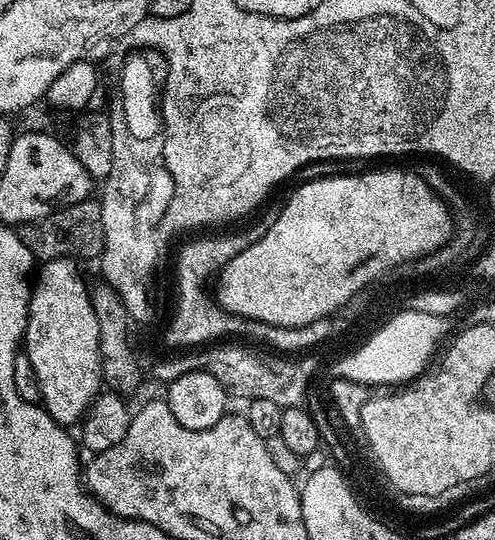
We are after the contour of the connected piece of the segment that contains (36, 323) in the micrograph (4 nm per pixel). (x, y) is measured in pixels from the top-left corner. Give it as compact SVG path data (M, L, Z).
M61 257L60 259L45 262L45 264L41 266L42 270L40 270L39 273L37 270L30 291L30 310L24 322L24 351L32 363L32 371L36 371L36 383L40 387L40 395L42 396L40 402L41 408L44 410L44 413L44 408L46 408L46 413L50 416L47 418L49 418L53 424L63 427L70 427L69 425L77 426L79 422L81 422L82 418L86 415L86 408L94 402L94 398L98 396L104 385L102 360L100 359L100 327L96 323L96 313L92 311L92 301L90 299L91 290L88 288L88 285L86 289L85 283L82 282L82 277L78 274L78 265L79 262L77 260Z

